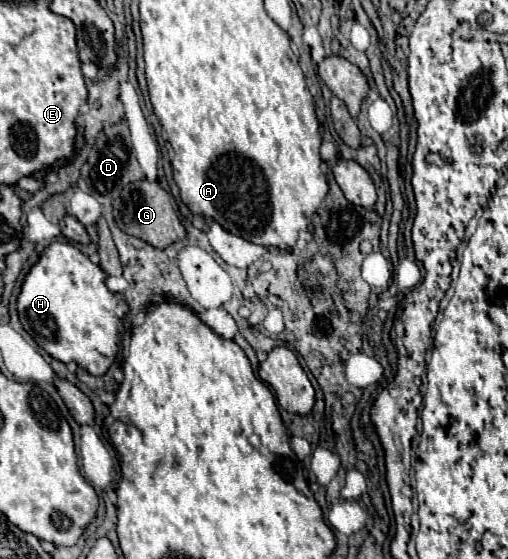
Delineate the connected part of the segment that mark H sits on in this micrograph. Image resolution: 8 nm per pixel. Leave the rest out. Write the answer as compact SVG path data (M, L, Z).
M52 242L38 262L28 270L16 300L16 310L24 330L52 358L68 364L76 362L94 376L104 374L118 352L120 318L126 304L104 284L104 270L88 260L70 242Z

